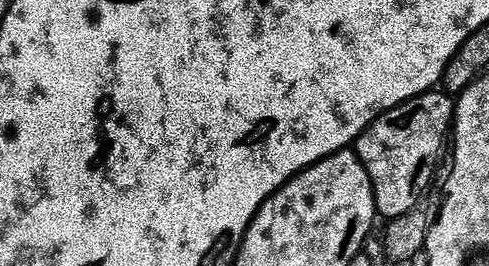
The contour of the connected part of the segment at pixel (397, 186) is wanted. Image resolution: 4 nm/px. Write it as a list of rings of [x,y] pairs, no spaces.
[[[431,90],[377,117],[356,141],[358,159],[370,175],[378,216],[395,218],[419,207],[418,199],[435,179],[438,159],[447,151],[454,126],[456,100],[442,90]]]

